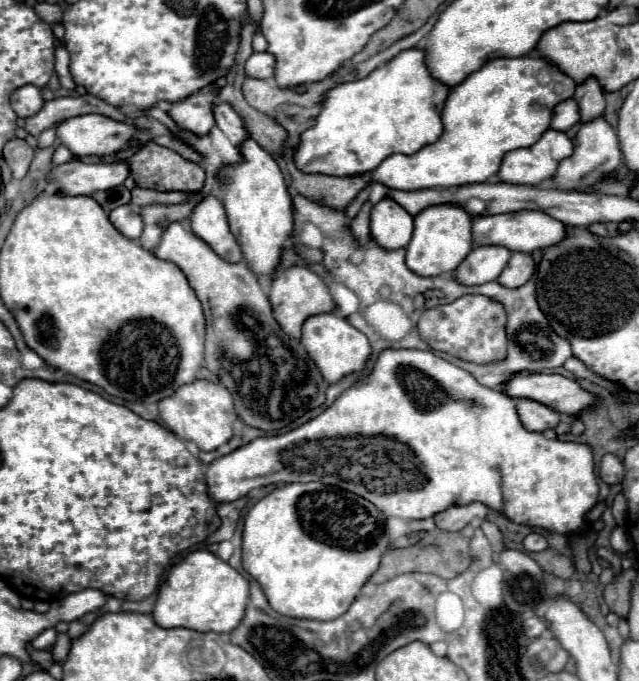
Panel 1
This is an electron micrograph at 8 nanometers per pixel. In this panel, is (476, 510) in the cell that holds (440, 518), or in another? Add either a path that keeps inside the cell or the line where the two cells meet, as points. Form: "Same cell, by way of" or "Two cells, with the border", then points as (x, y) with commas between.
Same cell, by way of (458, 515)

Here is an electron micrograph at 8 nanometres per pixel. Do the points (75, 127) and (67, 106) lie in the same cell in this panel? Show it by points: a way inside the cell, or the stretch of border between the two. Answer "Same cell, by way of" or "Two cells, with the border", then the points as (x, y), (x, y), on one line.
Two cells, with the border (56, 126), (56, 124), (65, 119), (86, 114), (104, 115), (109, 117), (109, 119), (120, 122), (131, 121)

